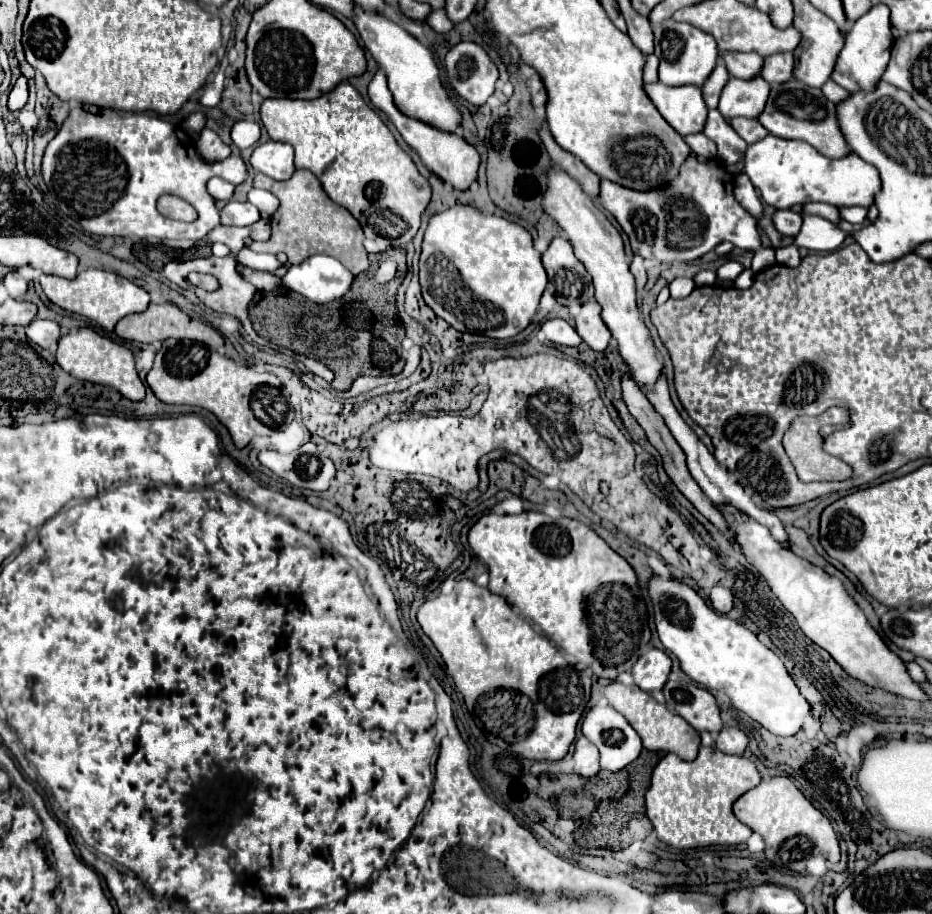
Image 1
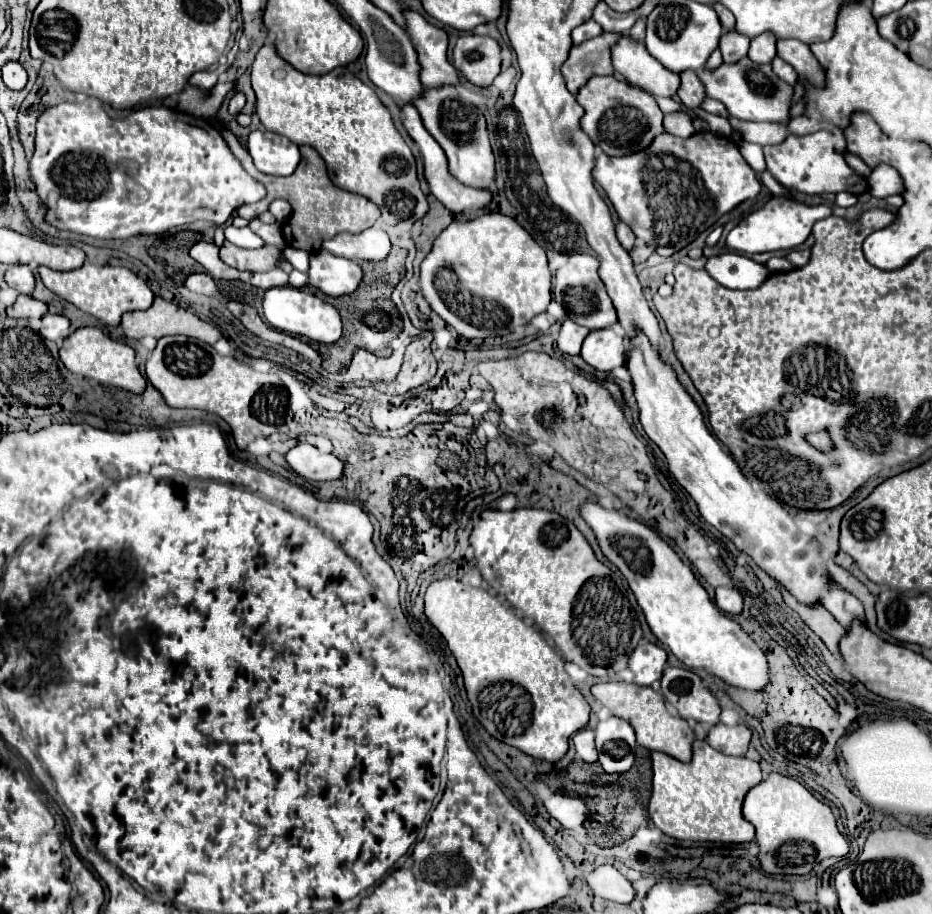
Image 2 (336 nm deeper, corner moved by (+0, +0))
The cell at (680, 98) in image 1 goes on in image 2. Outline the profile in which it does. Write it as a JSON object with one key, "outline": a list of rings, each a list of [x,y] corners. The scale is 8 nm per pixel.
{"outline":[[[627,34],[613,48],[613,68],[635,88],[653,96],[673,98],[681,86],[679,74],[661,66],[643,44],[633,42]]]}

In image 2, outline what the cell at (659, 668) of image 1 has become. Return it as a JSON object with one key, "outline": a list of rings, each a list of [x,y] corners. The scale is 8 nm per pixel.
{"outline":[[[639,644],[631,658],[629,658],[629,670],[635,674],[633,682],[637,686],[651,686],[655,680],[661,680],[661,674],[665,670],[667,652],[657,644]]]}

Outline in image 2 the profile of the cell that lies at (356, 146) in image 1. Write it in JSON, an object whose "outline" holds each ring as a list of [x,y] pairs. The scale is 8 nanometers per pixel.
{"outline":[[[269,42],[259,50],[251,66],[251,82],[257,94],[255,112],[261,124],[269,132],[287,136],[297,146],[307,144],[315,148],[319,156],[325,160],[331,182],[335,186],[369,198],[373,204],[379,206],[381,214],[391,216],[401,230],[411,230],[411,226],[427,214],[427,198],[419,188],[415,158],[409,146],[405,144],[401,134],[395,130],[389,110],[381,104],[373,88],[363,84],[347,68],[335,68],[333,72],[323,76],[307,76],[291,68],[291,64],[287,64],[285,60],[281,60],[275,52],[275,46]]]}

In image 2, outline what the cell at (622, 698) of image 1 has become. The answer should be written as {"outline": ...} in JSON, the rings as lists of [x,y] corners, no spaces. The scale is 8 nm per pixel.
{"outline":[[[605,682],[605,684],[595,684],[591,688],[593,696],[611,710],[611,714],[627,720],[635,734],[637,734],[637,744],[647,748],[647,750],[659,750],[667,752],[669,756],[689,762],[691,760],[691,744],[695,740],[693,730],[681,716],[673,716],[665,708],[665,698],[655,692],[653,688],[639,688],[629,682]]]}

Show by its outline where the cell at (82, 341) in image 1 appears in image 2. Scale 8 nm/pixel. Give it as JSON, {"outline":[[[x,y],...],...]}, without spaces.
{"outline":[[[79,328],[75,330],[71,336],[65,338],[61,350],[59,350],[59,358],[65,364],[67,370],[85,376],[85,378],[93,378],[96,384],[107,384],[107,386],[115,386],[115,388],[123,388],[127,390],[127,376],[129,376],[129,392],[141,394],[145,390],[147,380],[141,376],[141,372],[135,366],[135,350],[123,342],[115,342],[111,340],[107,334],[103,334],[99,328]]]}

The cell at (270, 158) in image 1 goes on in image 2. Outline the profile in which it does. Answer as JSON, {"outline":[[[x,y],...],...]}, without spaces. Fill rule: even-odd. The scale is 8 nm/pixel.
{"outline":[[[255,130],[247,136],[247,150],[257,170],[271,176],[289,176],[299,164],[299,148],[285,136]],[[285,172],[285,174],[277,174]]]}

